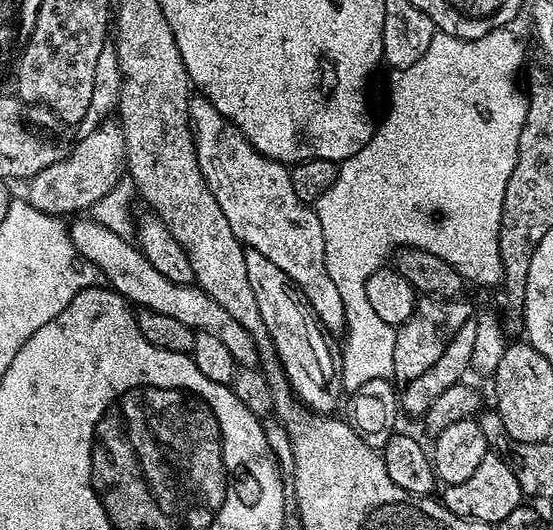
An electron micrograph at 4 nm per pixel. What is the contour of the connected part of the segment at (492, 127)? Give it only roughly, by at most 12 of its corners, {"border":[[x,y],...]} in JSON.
{"border":[[511,30],[436,31],[315,202],[340,379],[391,380],[367,276],[503,278],[527,93]]}

